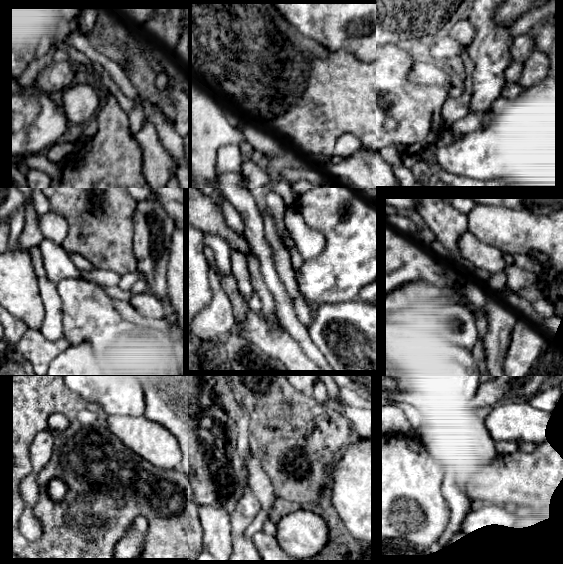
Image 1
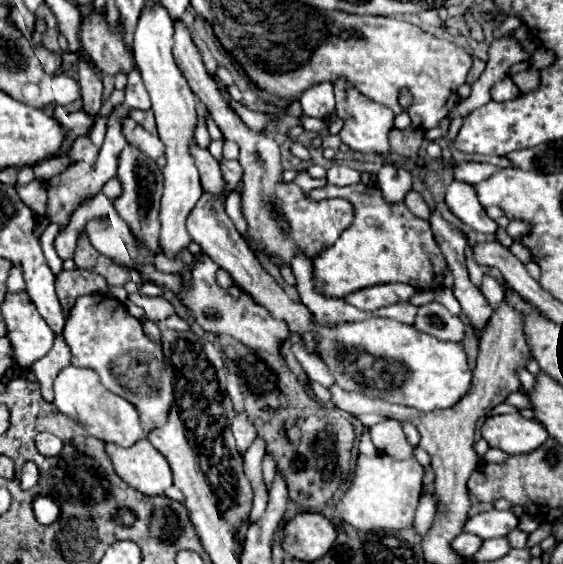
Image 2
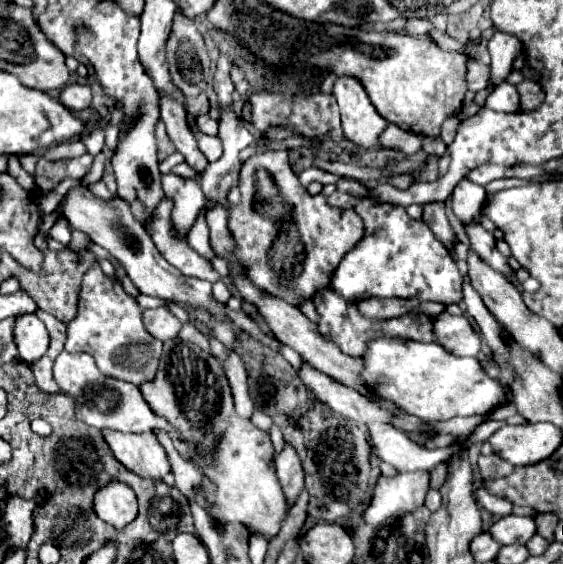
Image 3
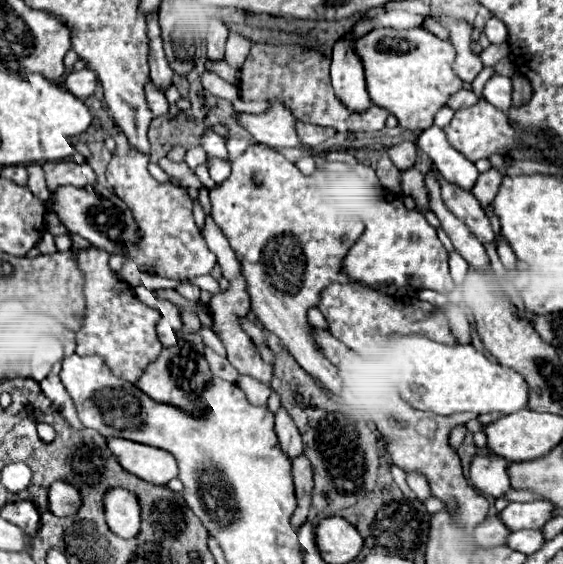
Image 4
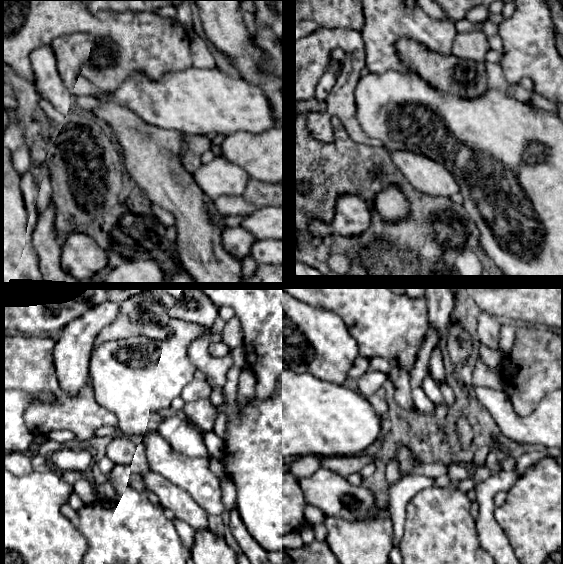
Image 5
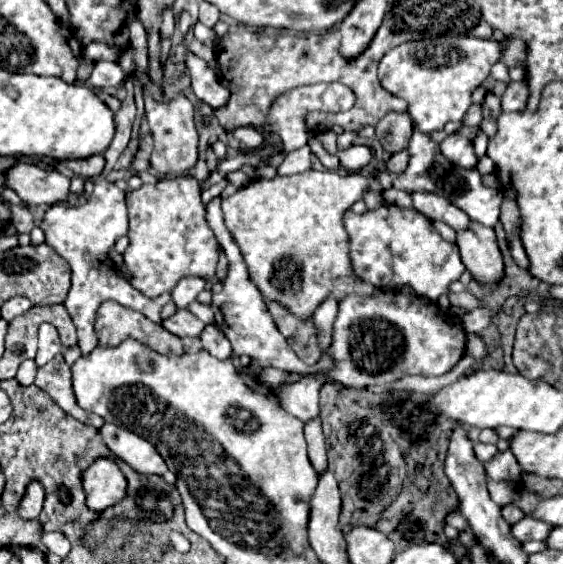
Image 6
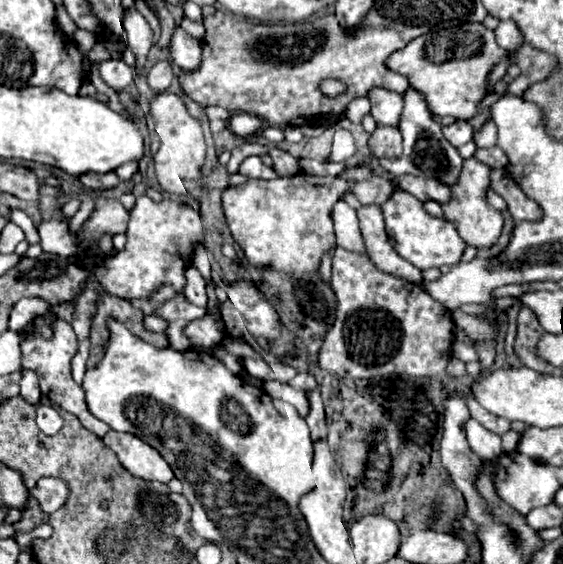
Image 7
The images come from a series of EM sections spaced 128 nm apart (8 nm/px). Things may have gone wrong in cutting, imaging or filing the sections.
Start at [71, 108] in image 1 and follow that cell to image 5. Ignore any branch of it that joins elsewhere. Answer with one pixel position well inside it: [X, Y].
[373, 381]

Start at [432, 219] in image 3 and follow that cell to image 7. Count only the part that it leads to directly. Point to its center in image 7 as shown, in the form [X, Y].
[387, 143]

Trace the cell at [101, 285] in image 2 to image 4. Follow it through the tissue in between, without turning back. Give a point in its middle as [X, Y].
[53, 282]

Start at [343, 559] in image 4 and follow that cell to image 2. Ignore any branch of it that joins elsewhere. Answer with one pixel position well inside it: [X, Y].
[308, 537]

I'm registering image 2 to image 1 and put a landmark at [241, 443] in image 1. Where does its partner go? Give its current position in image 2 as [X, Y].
[236, 443]

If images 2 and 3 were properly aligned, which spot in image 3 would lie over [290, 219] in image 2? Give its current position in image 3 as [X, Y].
[295, 231]

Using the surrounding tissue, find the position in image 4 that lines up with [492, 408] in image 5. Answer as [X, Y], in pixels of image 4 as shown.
[212, 100]

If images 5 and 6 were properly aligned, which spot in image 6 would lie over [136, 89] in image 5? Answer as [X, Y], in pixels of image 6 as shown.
[410, 382]

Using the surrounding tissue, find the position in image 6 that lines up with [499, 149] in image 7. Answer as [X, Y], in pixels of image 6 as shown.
[502, 157]

